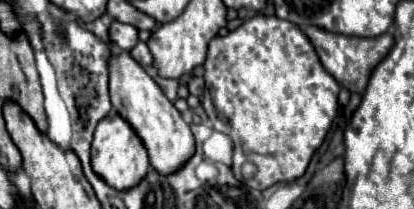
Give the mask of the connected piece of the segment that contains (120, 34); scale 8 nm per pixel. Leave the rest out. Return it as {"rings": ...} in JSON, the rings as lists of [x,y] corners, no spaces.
{"rings":[[[113,22],[109,28],[109,38],[111,42],[115,42],[121,50],[131,50],[137,42],[139,42],[139,30],[133,28],[131,24],[123,24],[123,22]]]}

